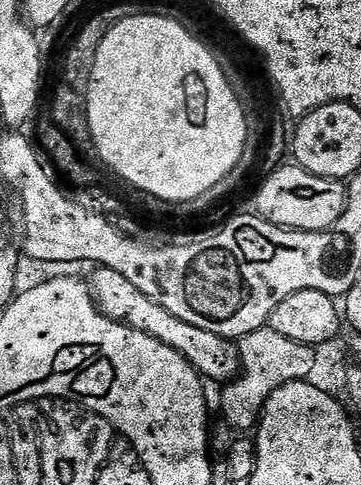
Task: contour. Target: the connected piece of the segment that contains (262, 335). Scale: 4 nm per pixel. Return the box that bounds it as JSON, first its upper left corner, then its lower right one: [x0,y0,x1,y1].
[221,327,316,434]

